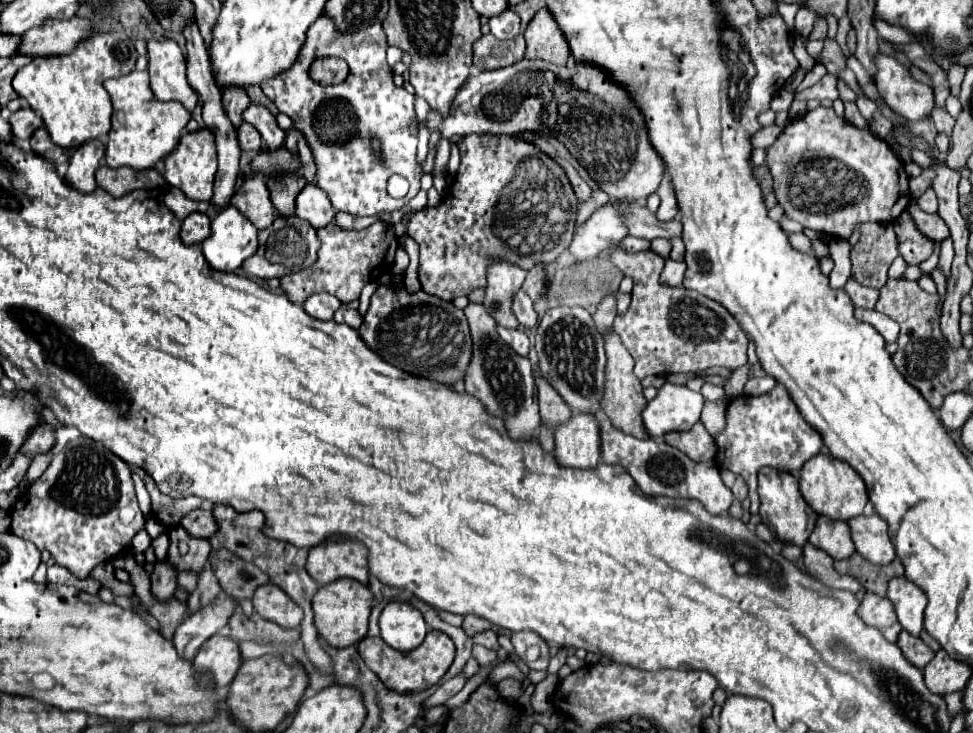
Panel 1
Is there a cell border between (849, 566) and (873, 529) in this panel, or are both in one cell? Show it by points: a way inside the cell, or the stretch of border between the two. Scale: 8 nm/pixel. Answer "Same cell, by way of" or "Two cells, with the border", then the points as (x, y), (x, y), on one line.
Two cells, with the border (855, 551), (862, 558), (870, 562), (870, 564), (880, 566), (890, 564), (897, 557)

